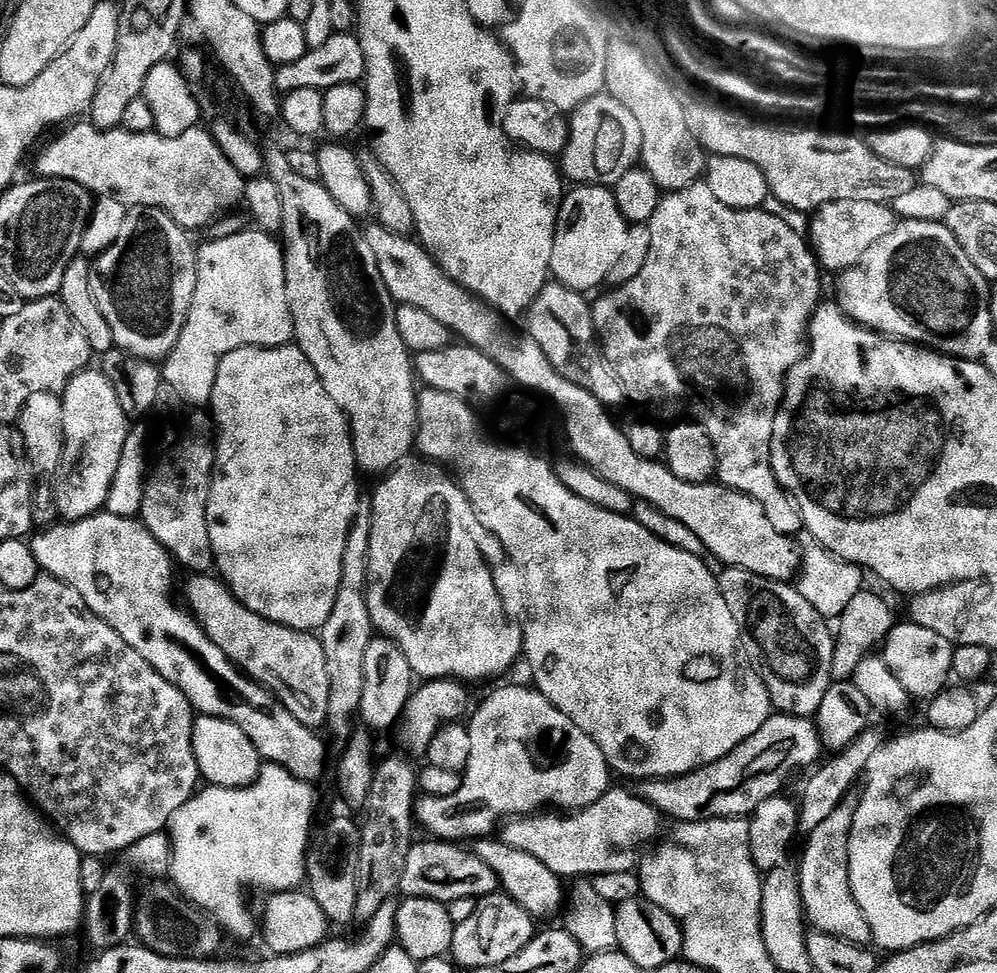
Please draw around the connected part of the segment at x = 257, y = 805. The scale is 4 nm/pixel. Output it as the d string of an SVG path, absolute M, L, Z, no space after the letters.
M265 763L260 770L260 777L256 783L249 784L247 788L216 788L215 792L208 786L201 787L198 794L192 795L187 802L172 815L170 825L170 839L172 841L172 867L170 869L170 880L177 892L183 899L190 901L191 904L199 905L203 902L202 907L213 920L216 921L226 932L229 937L237 936L240 940L248 940L252 936L252 931L257 931L258 920L252 917L252 912L248 909L248 904L244 901L244 891L247 888L257 888L263 894L275 894L278 892L291 892L299 889L306 880L306 853L310 848L310 836L308 834L312 826L312 790L309 783L300 780L297 776L291 776L288 771L277 764Z

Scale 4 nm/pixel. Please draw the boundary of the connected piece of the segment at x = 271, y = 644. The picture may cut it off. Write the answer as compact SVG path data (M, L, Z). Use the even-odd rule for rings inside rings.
M196 574L191 579L184 588L187 611L195 616L214 646L218 646L248 679L269 689L302 726L323 729L330 710L330 678L326 674L326 654L322 654L319 635L311 631L299 632L254 614L215 575Z

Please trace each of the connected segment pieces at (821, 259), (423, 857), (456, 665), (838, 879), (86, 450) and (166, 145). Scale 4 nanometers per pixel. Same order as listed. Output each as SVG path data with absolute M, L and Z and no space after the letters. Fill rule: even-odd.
M830 200L816 209L812 220L810 247L825 273L839 274L853 268L858 261L885 236L898 222L898 217L888 204L858 202L857 200Z
M435 838L413 843L410 855L406 857L406 870L402 870L400 892L405 897L421 896L437 900L440 904L453 904L456 900L476 900L491 896L500 888L500 880L494 870L482 862L467 847L456 842L445 842Z
M409 459L401 462L383 477L384 484L376 488L376 493L370 496L372 502L372 529L370 530L369 568L367 583L367 600L373 629L381 637L387 638L406 654L406 662L410 662L413 673L417 677L429 680L447 680L449 678L461 682L468 680L488 680L491 676L500 676L512 663L521 659L524 650L524 630L516 630L517 626L510 626L508 608L500 597L501 585L496 584L496 576L492 573L493 565L486 559L487 532L482 522L478 522L478 514L474 514L472 503L459 483L451 475L443 476L441 469L435 463L425 462L423 459Z
M842 803L826 822L806 836L808 845L804 848L804 857L798 867L800 897L804 903L807 923L815 931L848 940L852 944L868 946L873 943L870 922L854 898L848 873L848 839L852 833L855 813L855 803Z
M85 370L62 390L64 401L64 453L55 469L56 508L65 521L81 520L107 505L110 486L118 470L122 446L130 431L130 418L114 394L103 371Z
M76 122L65 127L53 144L44 148L36 160L37 177L45 180L69 180L93 194L115 194L132 206L160 208L174 223L185 230L204 228L241 207L246 177L226 158L211 131L203 132L197 126L178 134L176 138L150 132L126 132L123 127L105 130L95 128L91 122Z

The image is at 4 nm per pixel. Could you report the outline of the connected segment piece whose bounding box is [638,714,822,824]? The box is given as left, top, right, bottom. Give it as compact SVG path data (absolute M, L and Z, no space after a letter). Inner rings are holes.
M773 714L760 727L758 734L750 734L750 738L730 750L726 758L691 772L689 776L645 780L639 785L638 794L647 804L658 809L661 817L668 819L669 816L672 822L681 824L748 818L758 806L762 806L762 802L766 802L766 798L774 798L785 791L784 783L791 778L795 768L811 769L821 759L820 752L820 732L811 719Z

